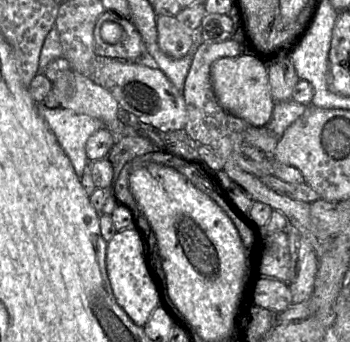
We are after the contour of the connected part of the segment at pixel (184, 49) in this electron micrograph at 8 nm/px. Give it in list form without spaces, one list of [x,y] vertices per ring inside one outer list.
[[[157,16],[158,44],[171,58],[181,58],[191,53],[193,34],[187,33],[175,16]]]

